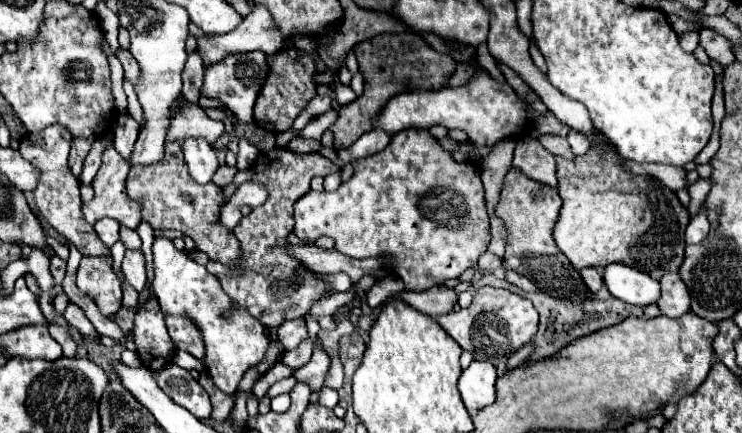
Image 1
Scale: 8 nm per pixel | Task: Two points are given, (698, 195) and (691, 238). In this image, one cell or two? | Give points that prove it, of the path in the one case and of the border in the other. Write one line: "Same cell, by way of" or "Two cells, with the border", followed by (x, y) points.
Two cells, with the border (691, 217), (695, 216), (699, 212), (699, 209), (703, 205), (705, 205)

